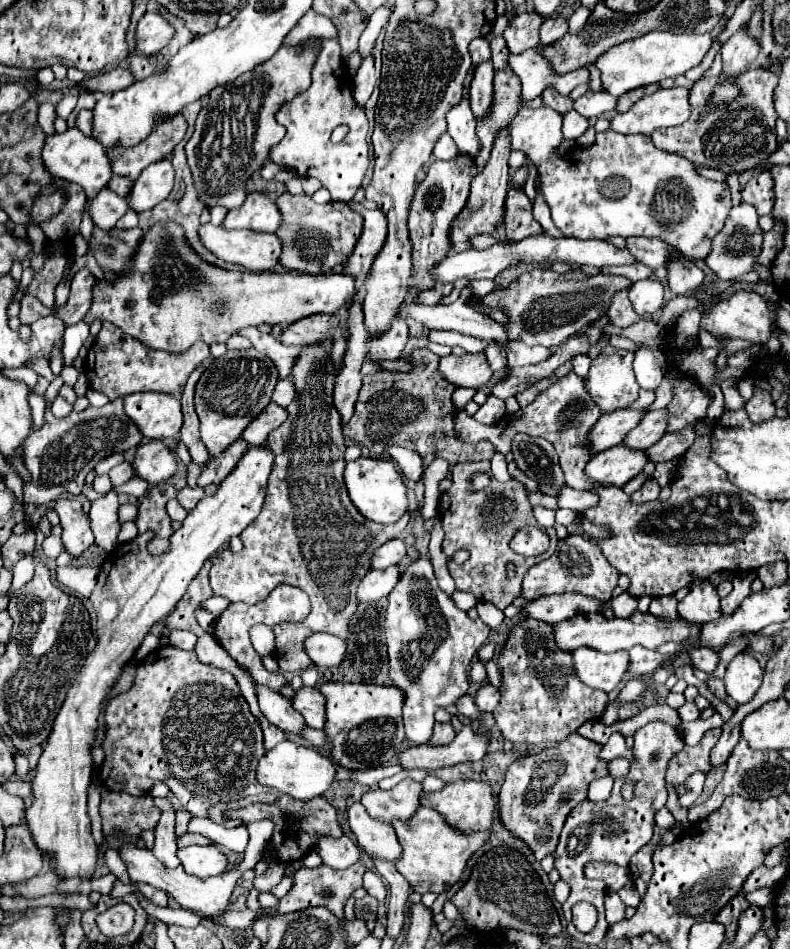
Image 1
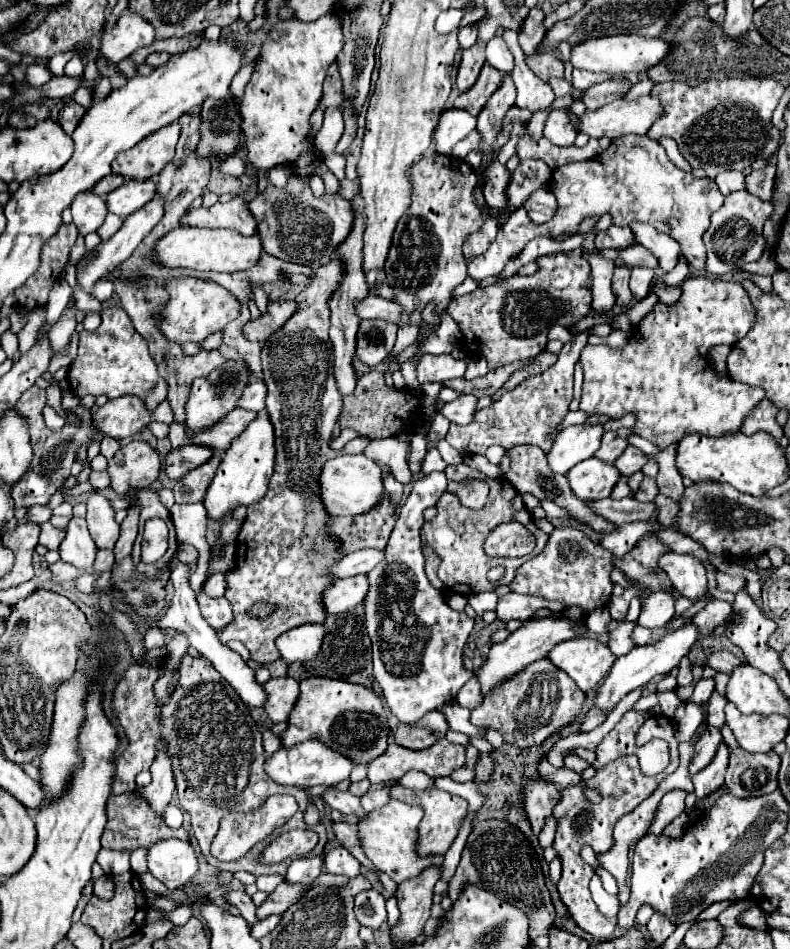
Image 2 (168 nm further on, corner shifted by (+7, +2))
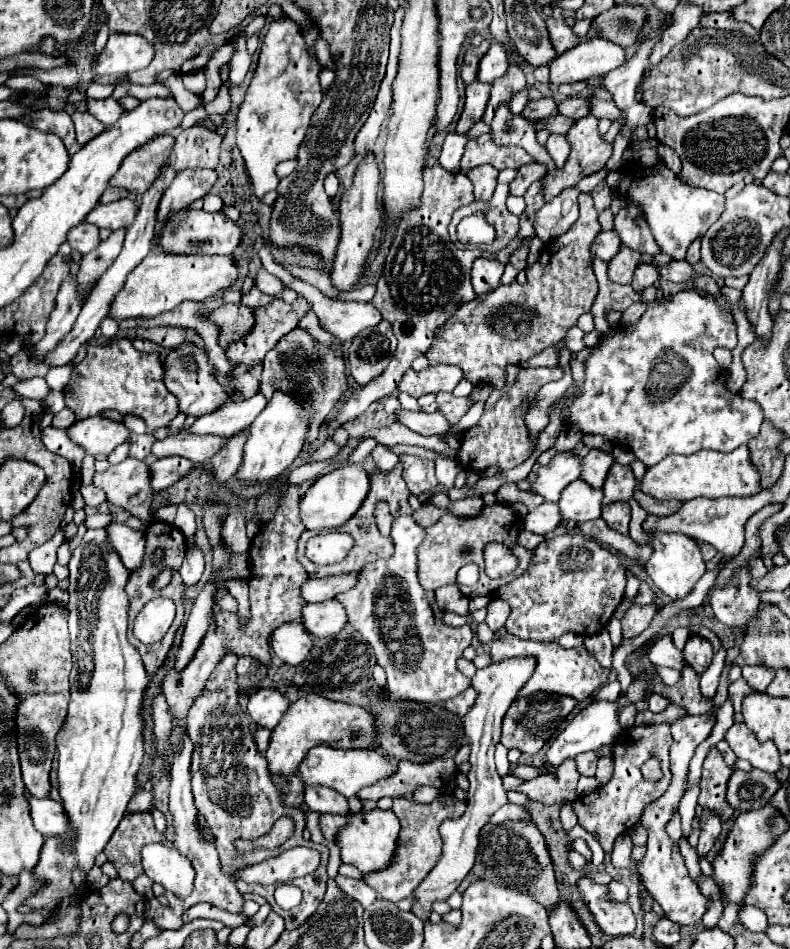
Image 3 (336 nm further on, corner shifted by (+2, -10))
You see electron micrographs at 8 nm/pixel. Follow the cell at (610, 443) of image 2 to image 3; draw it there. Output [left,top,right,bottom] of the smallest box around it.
[580,451,614,489]

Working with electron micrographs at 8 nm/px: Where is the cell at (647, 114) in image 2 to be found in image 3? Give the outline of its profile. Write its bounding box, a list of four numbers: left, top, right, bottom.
[540,115,612,203]

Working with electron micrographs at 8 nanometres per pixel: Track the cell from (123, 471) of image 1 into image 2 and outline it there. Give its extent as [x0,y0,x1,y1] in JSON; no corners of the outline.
[89,471,111,489]

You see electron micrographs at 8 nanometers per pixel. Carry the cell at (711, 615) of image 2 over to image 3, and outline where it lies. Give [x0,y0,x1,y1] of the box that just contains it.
[682,633,712,675]

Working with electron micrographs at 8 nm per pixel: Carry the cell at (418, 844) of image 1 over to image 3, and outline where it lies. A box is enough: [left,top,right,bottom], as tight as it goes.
[334,809,400,873]

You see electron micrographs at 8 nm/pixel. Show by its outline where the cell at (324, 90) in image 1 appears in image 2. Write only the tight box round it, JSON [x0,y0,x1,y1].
[241,13,343,169]

